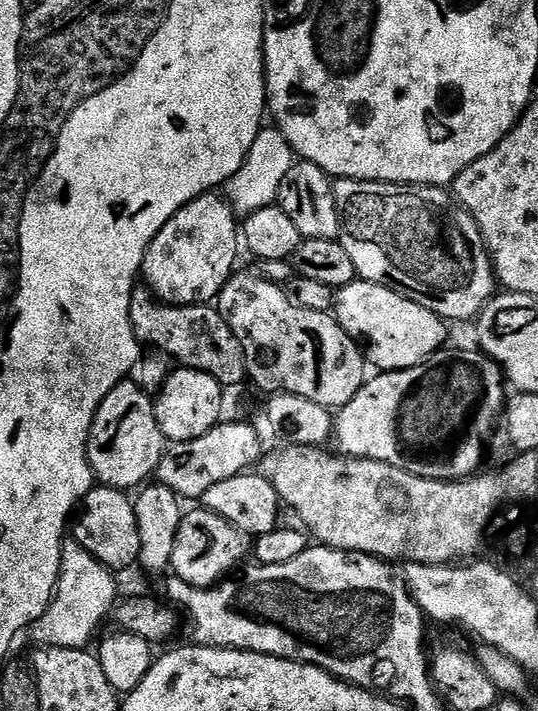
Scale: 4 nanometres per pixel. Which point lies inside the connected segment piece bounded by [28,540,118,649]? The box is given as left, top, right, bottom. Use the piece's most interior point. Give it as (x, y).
(86, 592)

